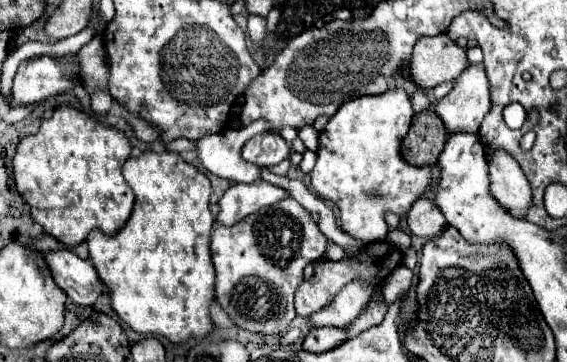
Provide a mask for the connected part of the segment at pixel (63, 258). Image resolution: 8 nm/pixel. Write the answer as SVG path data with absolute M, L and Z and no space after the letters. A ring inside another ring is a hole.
M54 250L42 254L50 266L52 278L66 296L80 306L90 306L102 294L102 280L98 278L92 262L78 258L72 250Z

